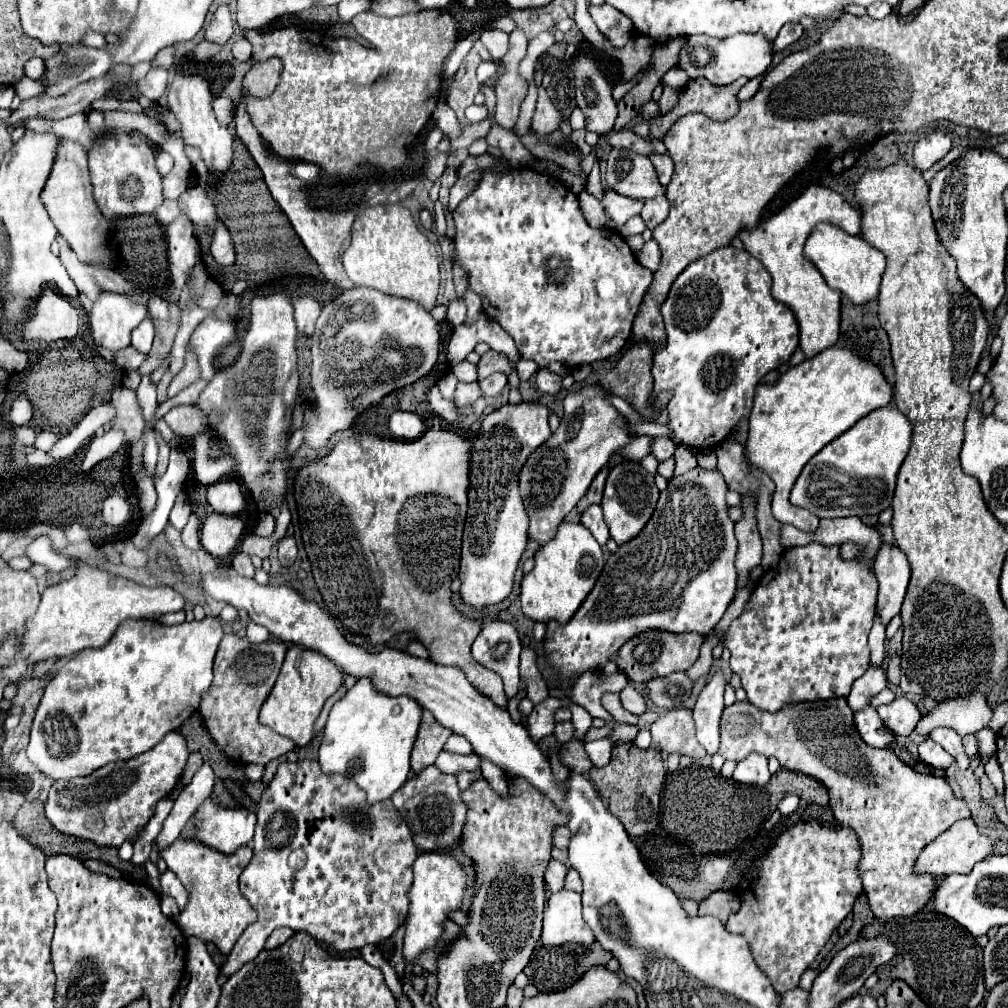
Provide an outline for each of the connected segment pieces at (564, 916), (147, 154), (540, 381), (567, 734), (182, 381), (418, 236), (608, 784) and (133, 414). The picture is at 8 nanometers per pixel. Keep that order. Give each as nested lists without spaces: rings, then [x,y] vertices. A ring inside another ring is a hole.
[[[560,890],[550,896],[544,910],[544,930],[540,942],[546,946],[578,944],[582,948],[590,948],[594,944],[594,934],[582,920],[578,892]]]
[[[130,134],[98,138],[88,150],[88,167],[94,200],[106,218],[152,214],[162,204],[162,174],[154,164],[154,150],[144,142],[136,142]]]
[[[540,368],[536,372],[536,386],[540,392],[548,392],[548,394],[556,394],[560,390],[560,376],[546,370],[546,368]]]
[[[566,721],[556,723],[553,735],[561,744],[574,739],[574,727],[572,722]]]
[[[186,352],[186,364],[184,364],[184,368],[174,376],[174,380],[170,383],[167,390],[168,398],[177,395],[181,390],[194,383],[194,380],[198,380],[200,368],[196,364],[198,364],[198,360],[190,352]]]
[[[402,204],[362,208],[352,226],[352,244],[342,256],[348,278],[354,284],[374,288],[388,296],[408,298],[432,310],[440,288],[440,268],[434,244],[416,228],[414,218]]]
[[[618,742],[612,748],[612,760],[604,768],[592,766],[588,772],[600,796],[608,800],[608,810],[614,814],[626,828],[630,836],[642,836],[652,832],[658,824],[658,806],[660,806],[660,790],[666,776],[662,754],[648,748],[640,750],[634,742]]]
[[[116,388],[112,394],[111,403],[116,408],[111,429],[121,429],[127,443],[138,442],[140,432],[144,428],[144,416],[142,416],[142,408],[138,408],[136,392],[128,388]]]

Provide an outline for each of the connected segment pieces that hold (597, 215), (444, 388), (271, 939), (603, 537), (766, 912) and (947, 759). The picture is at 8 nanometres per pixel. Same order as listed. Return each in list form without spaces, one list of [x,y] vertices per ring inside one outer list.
[[[582,190],[578,194],[578,204],[580,204],[580,210],[582,210],[586,222],[592,228],[604,228],[604,208],[602,208],[602,204],[590,192]]]
[[[449,372],[438,381],[437,386],[440,389],[442,396],[444,396],[444,400],[454,402],[454,392],[457,383],[458,380],[452,372]]]
[[[278,928],[278,930],[274,930],[274,932],[268,936],[264,948],[266,948],[266,950],[272,950],[272,948],[282,946],[282,944],[292,936],[292,934],[294,934],[294,932],[292,932],[290,928]]]
[[[592,504],[592,506],[588,506],[588,508],[582,512],[580,524],[586,526],[586,528],[592,532],[592,536],[598,540],[600,546],[604,546],[606,540],[610,538],[608,528],[606,528],[604,518],[602,518],[602,508],[600,508],[598,504]]]
[[[800,820],[788,832],[780,834],[770,854],[762,858],[754,886],[756,904],[742,904],[742,908],[730,916],[726,928],[746,938],[758,968],[768,976],[776,992],[798,986],[802,972],[852,910],[860,894],[860,878],[856,874],[858,860],[858,840],[850,828],[830,828],[814,820]]]
[[[926,738],[922,744],[918,744],[918,756],[920,756],[920,760],[924,760],[926,764],[930,764],[934,768],[948,768],[954,762],[954,758],[940,744],[936,744],[930,738]]]

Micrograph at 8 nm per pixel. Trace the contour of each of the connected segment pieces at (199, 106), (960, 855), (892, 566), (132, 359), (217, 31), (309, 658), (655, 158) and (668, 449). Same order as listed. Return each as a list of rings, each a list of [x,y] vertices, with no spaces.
[[[176,72],[172,78],[172,84],[168,86],[166,102],[168,102],[168,108],[176,114],[176,118],[182,124],[182,140],[190,146],[200,148],[208,170],[214,170],[214,174],[220,176],[230,166],[232,134],[228,132],[226,126],[222,126],[216,120],[216,116],[212,112],[214,96],[210,92],[210,82],[204,76],[186,76],[186,74]]]
[[[972,818],[958,820],[954,826],[950,826],[946,832],[942,832],[940,838],[936,838],[932,844],[924,848],[924,852],[916,860],[916,872],[934,874],[934,876],[948,876],[948,874],[966,874],[970,872],[978,862],[986,860],[992,854],[992,842],[981,834]]]
[[[882,544],[874,558],[872,570],[878,580],[878,614],[884,624],[900,612],[906,586],[910,580],[910,566],[906,554],[896,544]]]
[[[96,344],[96,350],[98,350],[98,354],[102,354],[102,356],[108,358],[108,360],[116,360],[116,364],[122,366],[124,370],[138,369],[140,362],[144,360],[144,356],[138,354],[138,351],[132,348],[132,346],[119,350],[116,354],[114,354],[114,352],[108,352],[106,348],[102,348],[102,346],[98,346],[98,344]]]
[[[220,6],[212,20],[210,26],[206,30],[206,40],[210,42],[218,42],[218,44],[226,44],[230,40],[234,32],[234,24],[232,24],[232,16],[230,16],[230,8],[228,6]]]
[[[290,646],[280,668],[274,690],[260,710],[260,724],[268,726],[280,736],[290,738],[298,748],[304,748],[314,738],[314,724],[324,702],[342,686],[344,676],[336,664],[318,652],[304,652],[304,648]]]
[[[652,152],[648,158],[652,160],[652,164],[654,164],[654,168],[656,168],[658,182],[660,182],[662,186],[666,186],[666,184],[670,182],[672,168],[674,168],[674,162],[672,162],[672,158],[670,158],[668,154],[656,154],[656,152]]]
[[[654,438],[652,444],[650,444],[650,450],[652,450],[652,454],[656,456],[658,462],[664,462],[664,460],[672,458],[676,446],[674,446],[672,440],[668,440],[668,438]]]

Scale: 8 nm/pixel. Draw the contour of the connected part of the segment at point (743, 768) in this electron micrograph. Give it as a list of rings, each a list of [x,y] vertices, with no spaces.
[[[752,754],[746,756],[746,760],[740,760],[734,776],[736,782],[740,784],[752,784],[752,786],[764,786],[770,780],[770,772],[768,772],[768,758],[760,756],[760,754]]]

